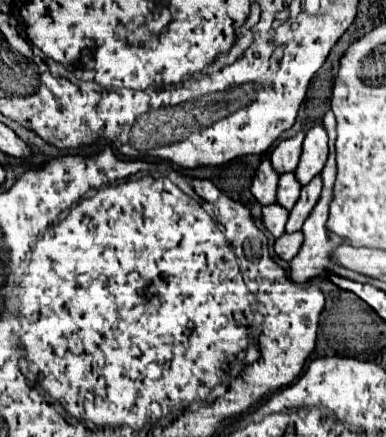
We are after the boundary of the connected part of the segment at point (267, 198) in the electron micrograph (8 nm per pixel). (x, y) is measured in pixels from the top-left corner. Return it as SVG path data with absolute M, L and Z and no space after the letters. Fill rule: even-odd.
M268 158L262 160L262 164L258 166L258 170L264 174L264 180L254 178L254 182L252 182L252 186L250 186L250 192L252 192L252 196L256 198L256 202L260 202L262 206L274 204L274 202L276 202L276 186L278 186L278 178L280 178L280 176L272 170Z

